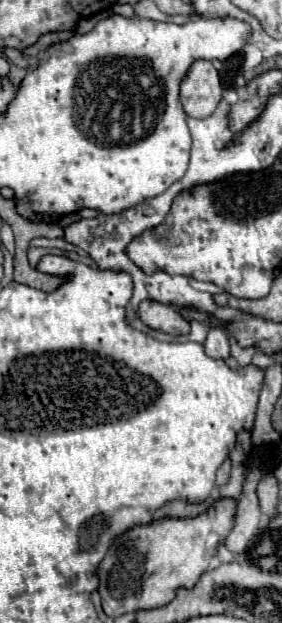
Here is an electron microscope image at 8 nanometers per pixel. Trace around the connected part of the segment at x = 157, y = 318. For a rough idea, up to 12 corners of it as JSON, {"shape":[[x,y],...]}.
{"shape":[[143,301],[139,319],[169,335],[187,335],[189,321],[173,307]]}

